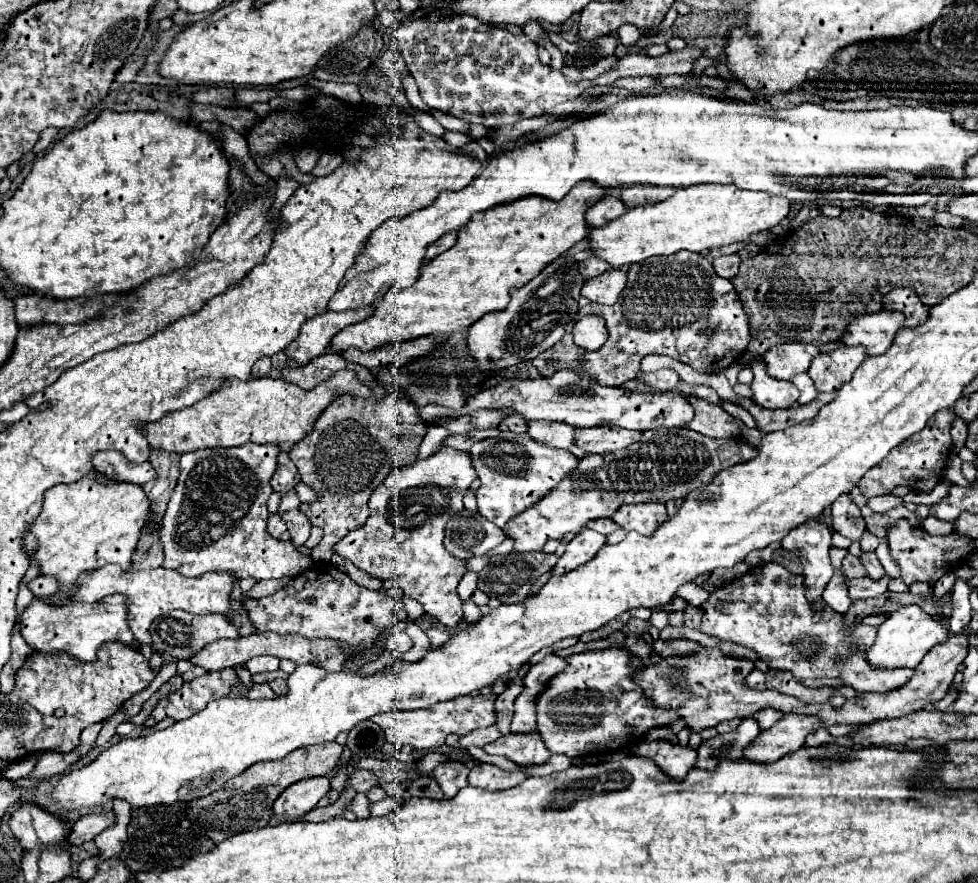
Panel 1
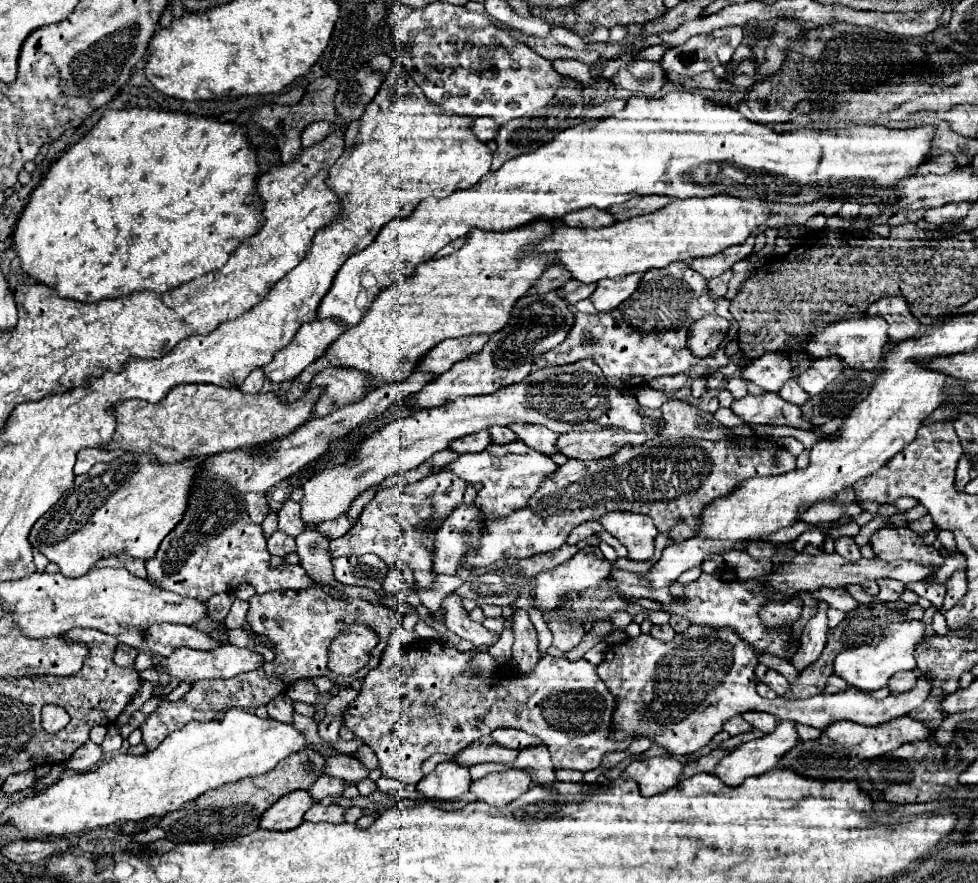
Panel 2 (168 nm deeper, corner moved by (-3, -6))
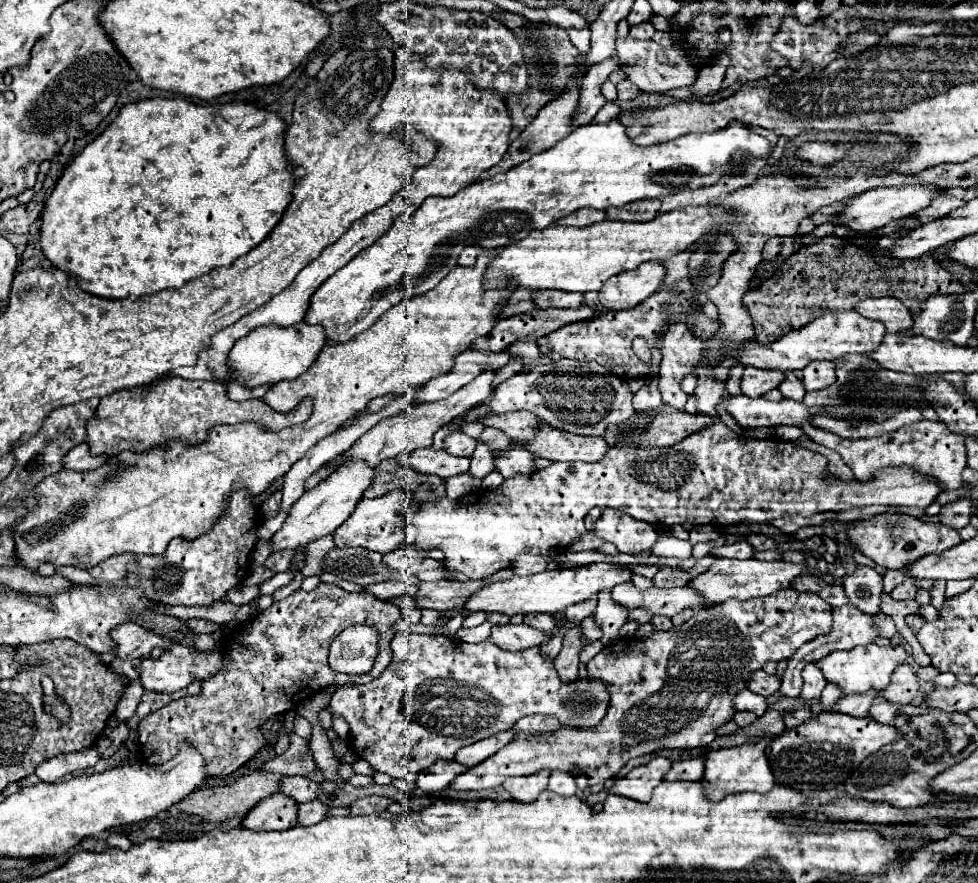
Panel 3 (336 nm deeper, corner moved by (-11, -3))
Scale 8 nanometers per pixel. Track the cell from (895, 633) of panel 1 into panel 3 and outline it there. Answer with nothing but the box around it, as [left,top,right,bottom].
[816,645,908,697]

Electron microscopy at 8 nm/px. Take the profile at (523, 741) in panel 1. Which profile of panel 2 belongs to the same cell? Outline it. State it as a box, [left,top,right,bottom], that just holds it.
[455,736,518,767]

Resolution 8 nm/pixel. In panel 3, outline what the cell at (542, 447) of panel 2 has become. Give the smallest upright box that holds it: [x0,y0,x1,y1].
[480,411,538,441]

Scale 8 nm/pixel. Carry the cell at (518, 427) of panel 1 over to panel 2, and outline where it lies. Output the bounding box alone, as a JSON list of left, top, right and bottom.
[488,428,516,444]

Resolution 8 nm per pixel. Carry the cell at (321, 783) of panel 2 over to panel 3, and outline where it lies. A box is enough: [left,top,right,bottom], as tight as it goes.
[280,777,320,803]

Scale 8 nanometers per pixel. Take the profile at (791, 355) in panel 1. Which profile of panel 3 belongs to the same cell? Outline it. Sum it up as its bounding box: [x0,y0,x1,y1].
[740,367,784,397]

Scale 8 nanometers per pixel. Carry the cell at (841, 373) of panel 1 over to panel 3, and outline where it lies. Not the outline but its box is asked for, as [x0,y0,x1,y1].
[802,361,836,391]

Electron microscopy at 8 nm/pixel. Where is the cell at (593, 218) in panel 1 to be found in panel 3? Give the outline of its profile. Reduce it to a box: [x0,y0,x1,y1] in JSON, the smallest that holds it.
[556,209,604,227]

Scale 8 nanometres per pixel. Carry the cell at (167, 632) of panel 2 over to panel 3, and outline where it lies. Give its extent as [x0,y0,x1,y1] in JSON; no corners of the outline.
[110,623,172,659]

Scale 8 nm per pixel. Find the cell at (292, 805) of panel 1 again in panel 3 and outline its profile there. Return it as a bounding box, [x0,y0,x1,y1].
[242,793,298,831]

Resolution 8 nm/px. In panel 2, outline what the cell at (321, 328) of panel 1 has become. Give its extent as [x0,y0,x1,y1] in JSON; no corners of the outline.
[264,320,348,382]

